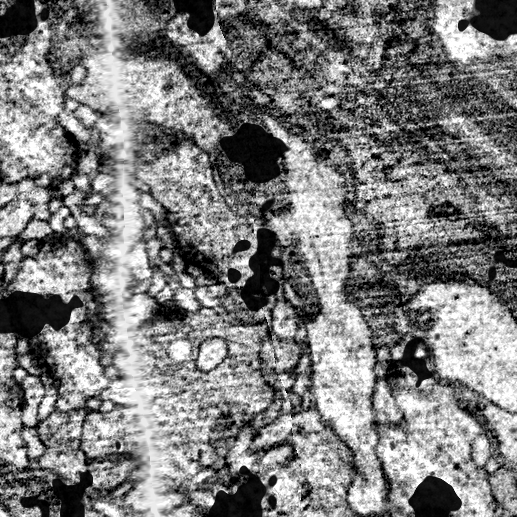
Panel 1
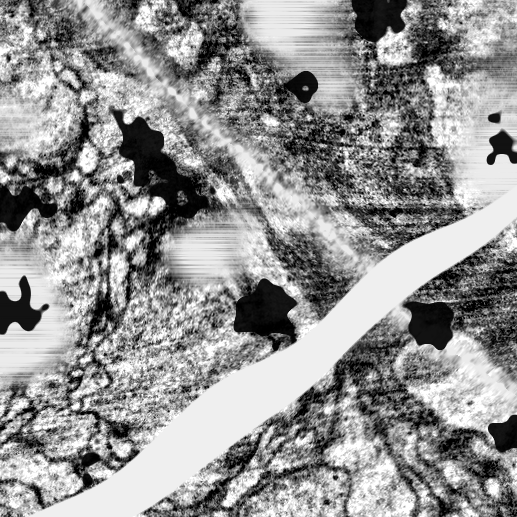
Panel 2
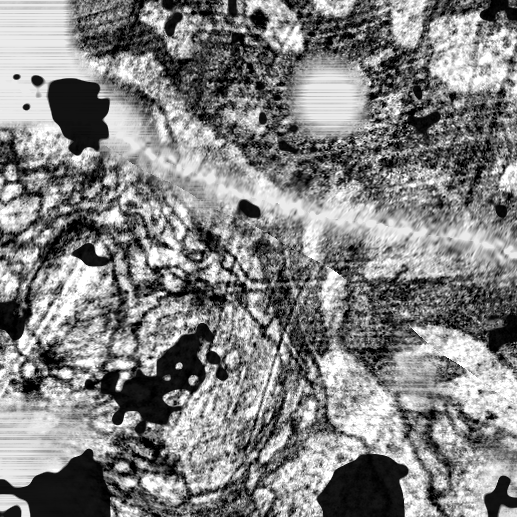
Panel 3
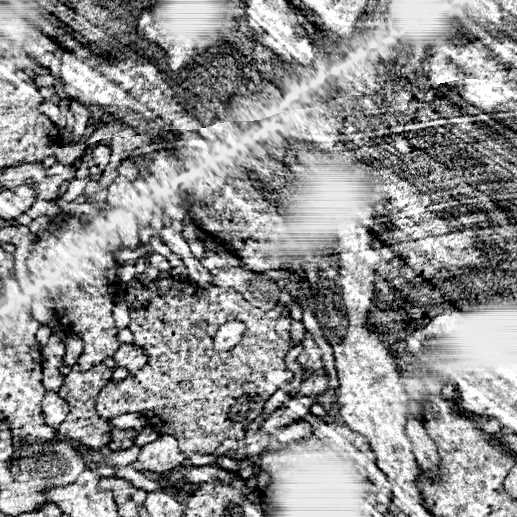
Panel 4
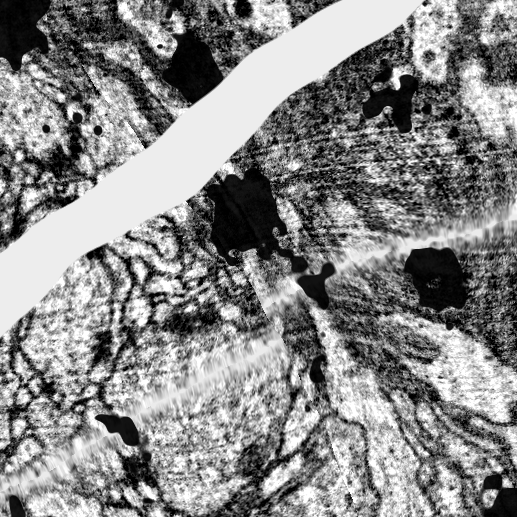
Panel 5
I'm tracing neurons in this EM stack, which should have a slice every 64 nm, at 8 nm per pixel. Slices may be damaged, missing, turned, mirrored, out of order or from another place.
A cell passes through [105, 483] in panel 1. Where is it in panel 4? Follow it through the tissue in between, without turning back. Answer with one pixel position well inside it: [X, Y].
[121, 440]

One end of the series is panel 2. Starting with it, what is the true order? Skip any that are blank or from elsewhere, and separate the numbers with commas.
2, 5, 3, 4, 1

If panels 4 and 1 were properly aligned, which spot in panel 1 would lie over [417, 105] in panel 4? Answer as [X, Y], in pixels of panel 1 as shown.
[388, 73]

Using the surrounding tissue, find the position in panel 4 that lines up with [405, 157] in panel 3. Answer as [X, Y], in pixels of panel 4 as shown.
[437, 170]

